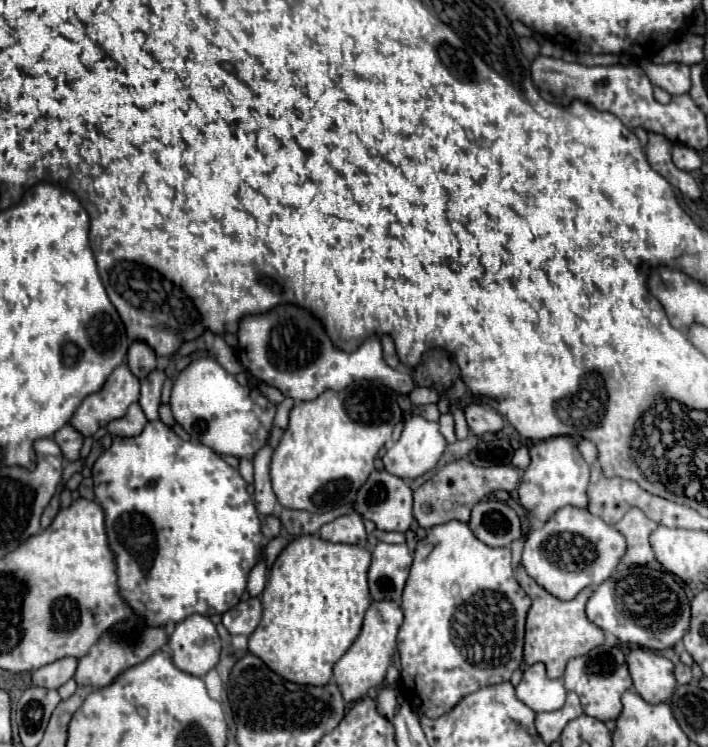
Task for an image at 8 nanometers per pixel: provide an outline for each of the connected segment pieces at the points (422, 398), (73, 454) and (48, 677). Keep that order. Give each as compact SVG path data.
M415 388L411 394L409 394L409 400L413 406L419 406L419 404L429 404L429 402L435 402L441 398L441 394L437 394L435 390L431 388Z
M65 424L63 428L59 428L59 432L55 432L53 438L61 446L65 460L69 460L69 462L79 460L79 450L83 446L83 436L71 424Z
M63 658L63 660L55 660L47 666L41 666L33 672L33 682L37 686L43 688L59 688L61 684L65 684L69 678L73 678L77 668L77 658Z

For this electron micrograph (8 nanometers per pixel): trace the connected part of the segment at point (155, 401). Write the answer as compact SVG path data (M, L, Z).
M155 370L151 372L143 382L141 382L141 396L139 396L139 404L145 412L145 416L149 420L157 420L157 408L161 404L161 386L165 380L165 372L163 370Z

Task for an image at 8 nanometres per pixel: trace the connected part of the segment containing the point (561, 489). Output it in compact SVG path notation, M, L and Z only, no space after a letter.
M555 436L537 442L529 448L531 464L519 484L519 502L527 512L531 512L541 522L547 522L559 508L571 504L577 508L587 508L587 484L589 484L589 464L577 450L577 442L569 436Z

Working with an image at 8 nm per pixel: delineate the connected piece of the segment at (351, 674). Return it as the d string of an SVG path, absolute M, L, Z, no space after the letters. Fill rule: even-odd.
M379 600L369 606L359 638L353 642L353 646L343 654L343 658L333 668L335 682L339 684L343 700L347 704L357 702L369 692L369 688L377 688L385 682L385 672L397 650L397 632L401 624L403 624L403 612L397 602Z

